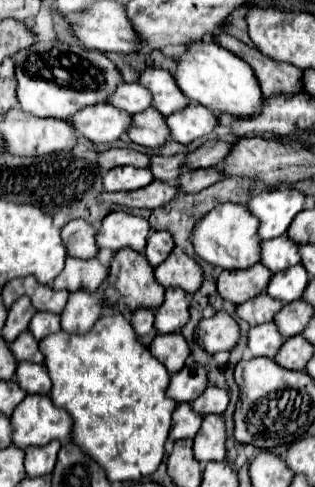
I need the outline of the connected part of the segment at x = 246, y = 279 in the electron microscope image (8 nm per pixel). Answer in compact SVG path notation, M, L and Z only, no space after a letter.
M260 262L238 272L222 272L216 280L216 288L224 300L234 304L242 304L260 292L266 290L266 282L270 282L270 272Z

